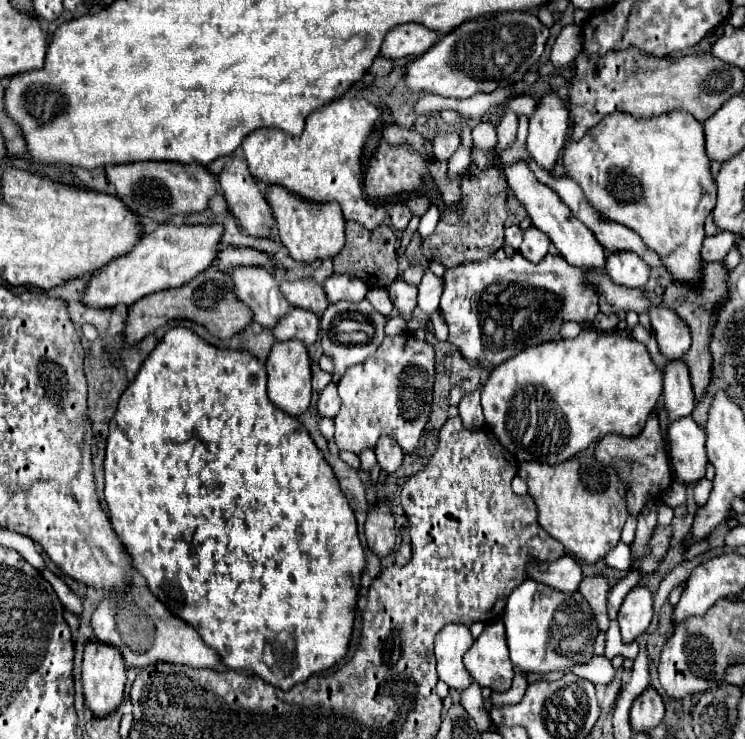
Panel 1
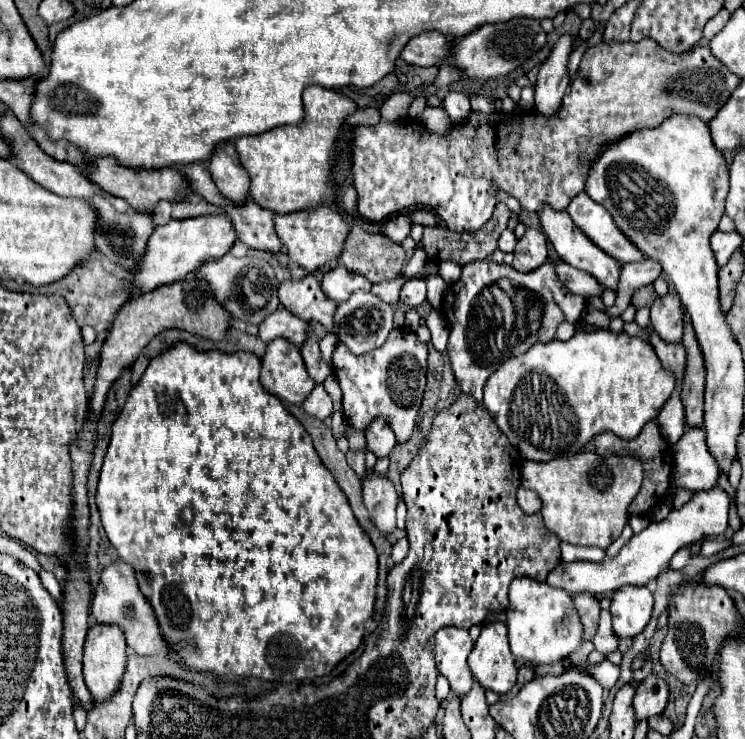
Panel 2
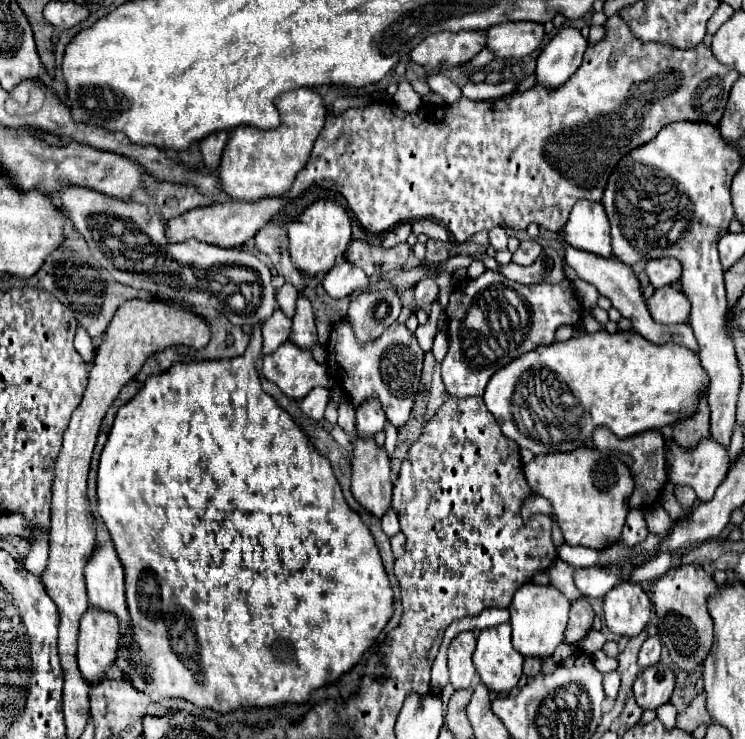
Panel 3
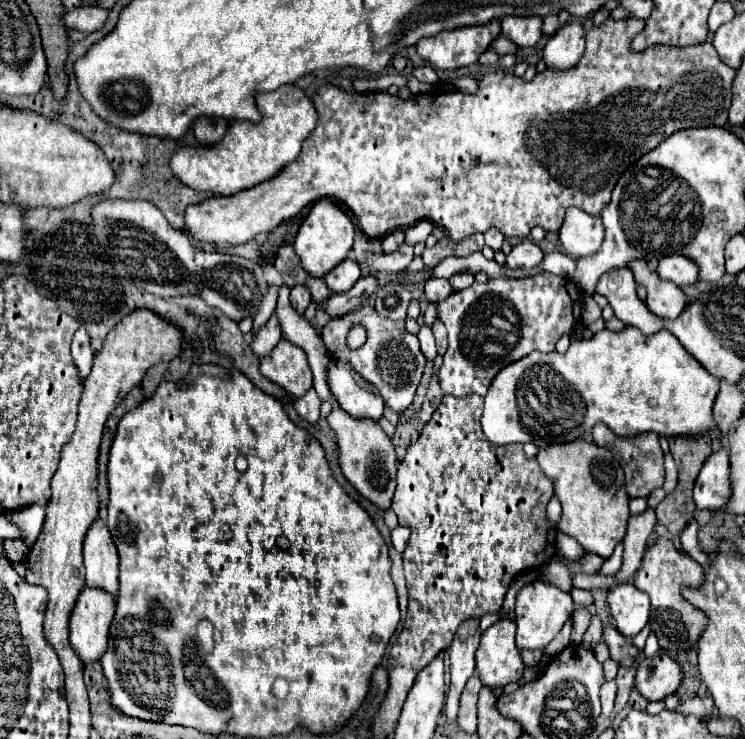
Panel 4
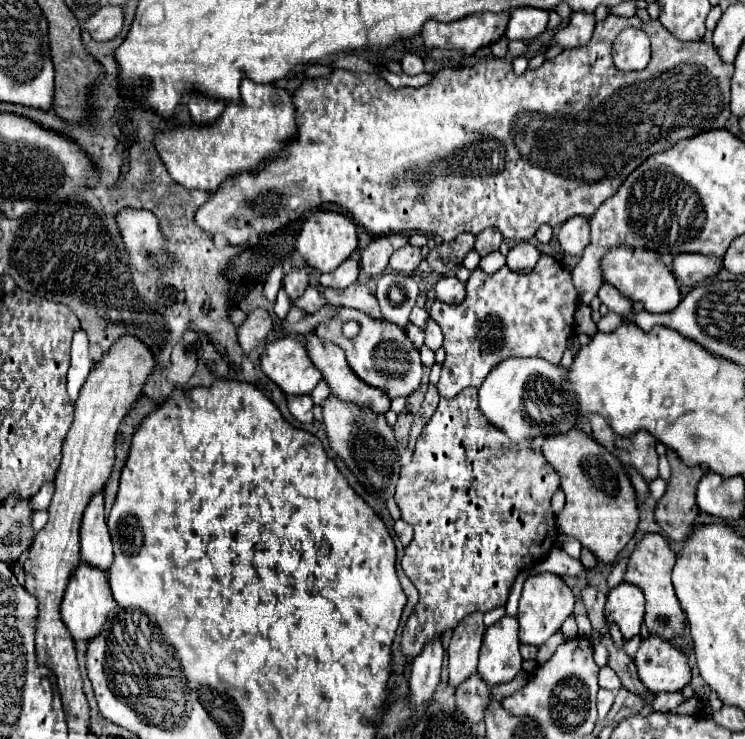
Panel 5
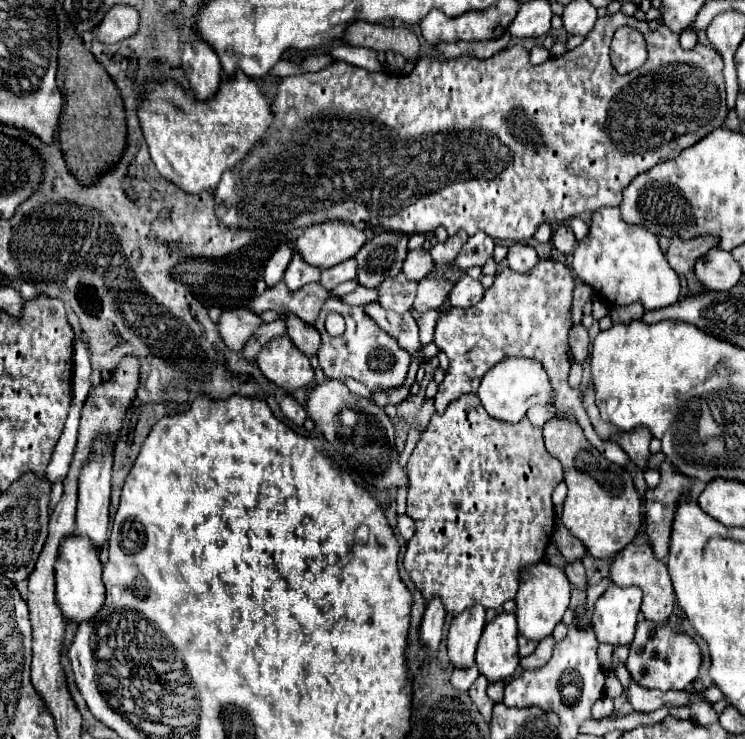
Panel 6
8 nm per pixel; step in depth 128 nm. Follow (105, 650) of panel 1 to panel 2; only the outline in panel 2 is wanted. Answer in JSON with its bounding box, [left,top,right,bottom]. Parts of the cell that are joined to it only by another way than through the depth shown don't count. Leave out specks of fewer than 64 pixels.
[82,622,126,702]

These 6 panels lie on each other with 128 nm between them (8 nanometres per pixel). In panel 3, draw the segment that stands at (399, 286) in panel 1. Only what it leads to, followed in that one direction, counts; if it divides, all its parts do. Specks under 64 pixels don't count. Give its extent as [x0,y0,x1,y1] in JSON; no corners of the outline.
[414,278,440,306]

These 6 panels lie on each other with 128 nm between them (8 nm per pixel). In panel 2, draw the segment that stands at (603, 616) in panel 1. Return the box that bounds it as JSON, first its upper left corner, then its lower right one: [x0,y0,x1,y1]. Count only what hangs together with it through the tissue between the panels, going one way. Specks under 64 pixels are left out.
[574,592,600,640]

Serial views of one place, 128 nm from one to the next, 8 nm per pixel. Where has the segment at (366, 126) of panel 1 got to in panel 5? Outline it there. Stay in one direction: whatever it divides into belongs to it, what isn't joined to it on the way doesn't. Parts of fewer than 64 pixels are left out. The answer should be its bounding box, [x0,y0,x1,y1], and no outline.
[154,78,294,192]

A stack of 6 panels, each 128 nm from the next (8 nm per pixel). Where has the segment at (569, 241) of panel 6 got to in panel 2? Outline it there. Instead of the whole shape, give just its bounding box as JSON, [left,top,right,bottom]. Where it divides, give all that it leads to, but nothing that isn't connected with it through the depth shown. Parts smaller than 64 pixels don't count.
[566,192,644,264]

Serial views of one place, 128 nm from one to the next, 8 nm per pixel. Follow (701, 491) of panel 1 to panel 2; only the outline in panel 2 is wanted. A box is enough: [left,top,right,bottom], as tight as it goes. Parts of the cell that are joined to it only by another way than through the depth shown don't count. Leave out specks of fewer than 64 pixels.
[548,488,728,596]

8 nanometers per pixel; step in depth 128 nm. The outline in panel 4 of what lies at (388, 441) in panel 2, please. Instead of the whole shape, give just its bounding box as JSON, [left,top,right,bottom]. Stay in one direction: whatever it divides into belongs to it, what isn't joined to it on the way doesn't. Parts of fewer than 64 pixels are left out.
[326,360,384,420]

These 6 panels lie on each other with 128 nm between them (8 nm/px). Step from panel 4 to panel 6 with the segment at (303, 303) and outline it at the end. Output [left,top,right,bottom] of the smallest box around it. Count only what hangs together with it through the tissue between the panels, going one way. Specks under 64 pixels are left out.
[284,254,320,290]

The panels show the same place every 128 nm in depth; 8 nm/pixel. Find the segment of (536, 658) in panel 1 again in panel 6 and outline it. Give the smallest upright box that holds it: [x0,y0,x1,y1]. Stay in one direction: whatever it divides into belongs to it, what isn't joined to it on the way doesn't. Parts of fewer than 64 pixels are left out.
[514,560,570,642]

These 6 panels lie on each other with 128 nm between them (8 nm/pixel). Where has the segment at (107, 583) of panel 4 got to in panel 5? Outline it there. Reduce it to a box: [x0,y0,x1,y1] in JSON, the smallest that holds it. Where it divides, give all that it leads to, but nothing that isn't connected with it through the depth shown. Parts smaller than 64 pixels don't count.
[80,492,114,572]

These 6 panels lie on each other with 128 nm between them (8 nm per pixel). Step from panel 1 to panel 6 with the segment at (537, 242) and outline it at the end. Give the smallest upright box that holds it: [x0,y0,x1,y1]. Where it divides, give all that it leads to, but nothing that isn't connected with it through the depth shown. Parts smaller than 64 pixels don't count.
[508,242,540,272]

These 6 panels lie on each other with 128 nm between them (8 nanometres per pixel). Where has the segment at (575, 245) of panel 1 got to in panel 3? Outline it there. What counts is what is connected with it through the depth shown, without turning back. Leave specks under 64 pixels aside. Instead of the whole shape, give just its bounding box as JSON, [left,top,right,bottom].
[564,244,698,352]

